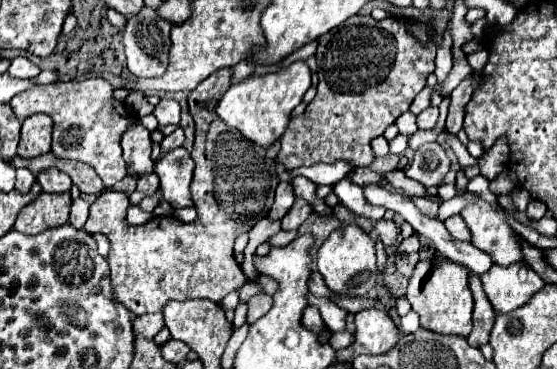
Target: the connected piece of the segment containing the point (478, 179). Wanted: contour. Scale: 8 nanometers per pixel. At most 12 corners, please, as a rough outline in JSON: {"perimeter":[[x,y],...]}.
{"perimeter":[[480,174],[469,181],[466,191],[480,199],[496,202],[488,179]]}

